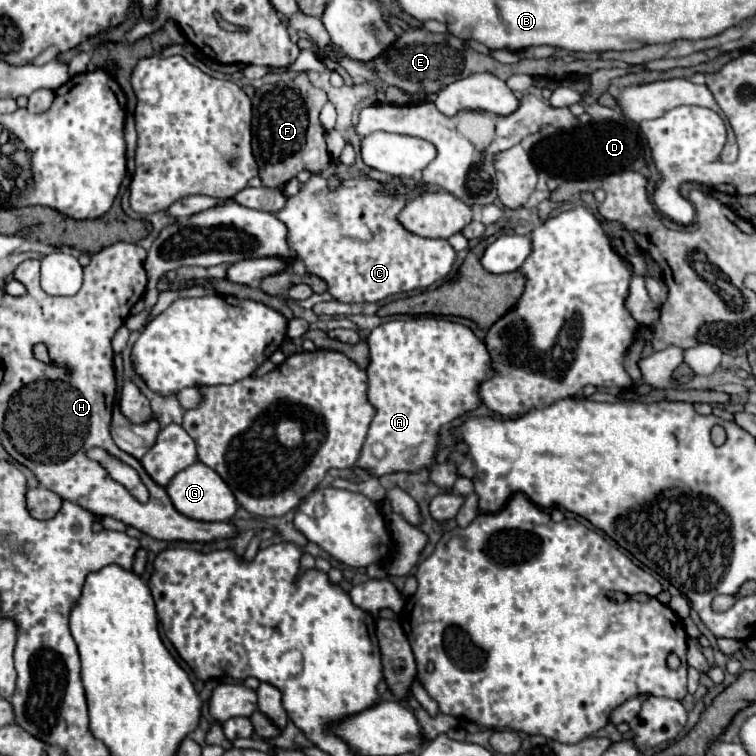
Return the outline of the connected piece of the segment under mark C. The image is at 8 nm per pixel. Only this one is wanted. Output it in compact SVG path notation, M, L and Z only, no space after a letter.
M314 174L310 178L310 182L302 184L302 190L296 194L296 196L290 196L288 198L288 204L284 206L284 210L280 210L276 216L288 226L288 244L292 246L292 250L296 250L298 254L298 262L293 267L293 271L298 274L316 274L320 276L326 284L328 284L328 292L332 294L334 300L338 302L380 302L388 296L396 296L396 294L408 294L412 290L424 290L428 286L432 286L434 282L446 278L456 262L456 250L450 246L448 240L432 240L432 238L422 238L422 236L416 236L412 234L410 230L406 230L400 222L398 222L398 214L400 210L406 206L404 198L384 198L382 194L378 194L378 182L372 180L372 178L366 178L366 176L354 176L354 178L346 178L342 180L342 188L336 190L336 192L330 192L328 186L326 186L326 178L322 178L320 174Z

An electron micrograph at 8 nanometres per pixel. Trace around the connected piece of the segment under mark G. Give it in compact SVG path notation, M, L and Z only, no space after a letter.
M196 462L192 466L188 466L186 470L178 472L172 478L166 492L172 498L172 504L176 506L176 510L194 520L228 522L238 510L238 502L236 502L232 490L228 488L228 484L220 478L220 474L216 474L216 470L212 470L210 466L204 466L202 462Z

